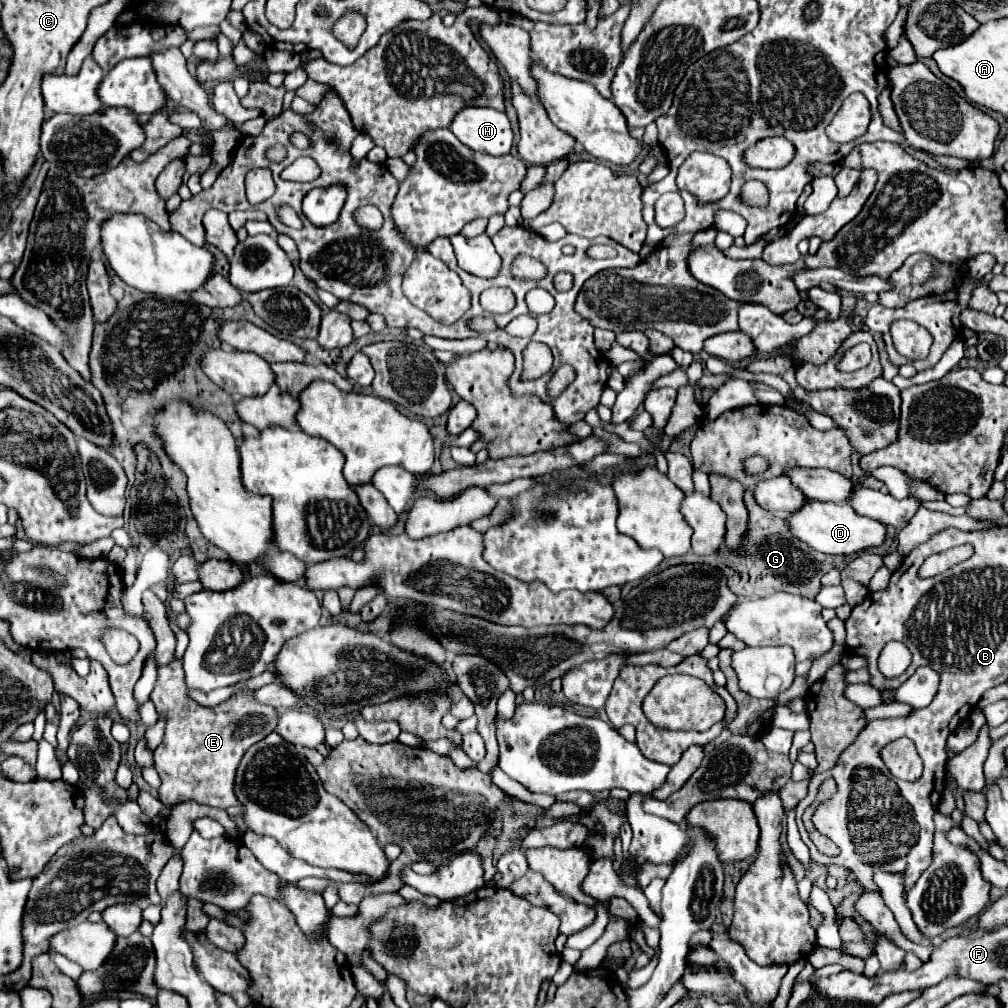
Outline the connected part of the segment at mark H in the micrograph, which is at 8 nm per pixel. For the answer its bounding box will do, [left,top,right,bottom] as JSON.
[450,108,514,156]

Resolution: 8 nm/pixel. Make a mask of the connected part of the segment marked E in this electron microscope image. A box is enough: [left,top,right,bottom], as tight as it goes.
[152,660,278,810]

